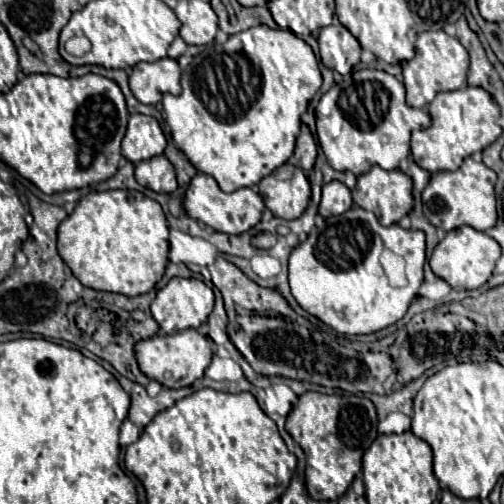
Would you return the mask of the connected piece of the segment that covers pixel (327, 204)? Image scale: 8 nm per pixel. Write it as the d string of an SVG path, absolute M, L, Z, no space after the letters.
M331 181L331 183L323 185L323 197L319 203L319 215L321 217L341 215L347 209L351 209L351 205L353 205L351 191L341 181Z

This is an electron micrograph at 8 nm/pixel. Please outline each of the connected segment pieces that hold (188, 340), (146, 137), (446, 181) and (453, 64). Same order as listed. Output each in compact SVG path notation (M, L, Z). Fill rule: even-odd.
M185 329L175 335L157 335L147 341L139 341L135 345L135 353L137 353L137 361L139 361L141 371L149 379L155 379L163 387L171 387L171 389L189 387L197 379L201 379L205 369L211 363L211 357L213 357L213 349L211 349L209 339L203 337L195 329Z
M137 113L129 117L129 127L121 147L123 147L123 157L137 165L155 155L163 155L167 141L155 117Z
M467 157L457 171L439 171L431 177L429 185L423 191L423 213L425 217L445 231L469 225L477 231L487 231L497 221L495 209L495 181L497 175L485 163Z
M425 31L419 37L421 41L415 49L415 57L403 69L403 83L407 87L407 105L421 109L429 105L439 91L455 91L465 85L469 53L457 37L451 37L445 31Z

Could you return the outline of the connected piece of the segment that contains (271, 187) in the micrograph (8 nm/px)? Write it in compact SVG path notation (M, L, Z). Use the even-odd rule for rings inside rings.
M285 163L259 183L265 207L281 219L297 219L311 199L311 185L305 173Z

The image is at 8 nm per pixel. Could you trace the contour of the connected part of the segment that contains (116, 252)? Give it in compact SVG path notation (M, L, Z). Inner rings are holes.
M139 191L89 193L59 225L59 255L85 287L129 297L143 295L163 277L169 261L165 213L157 201Z

